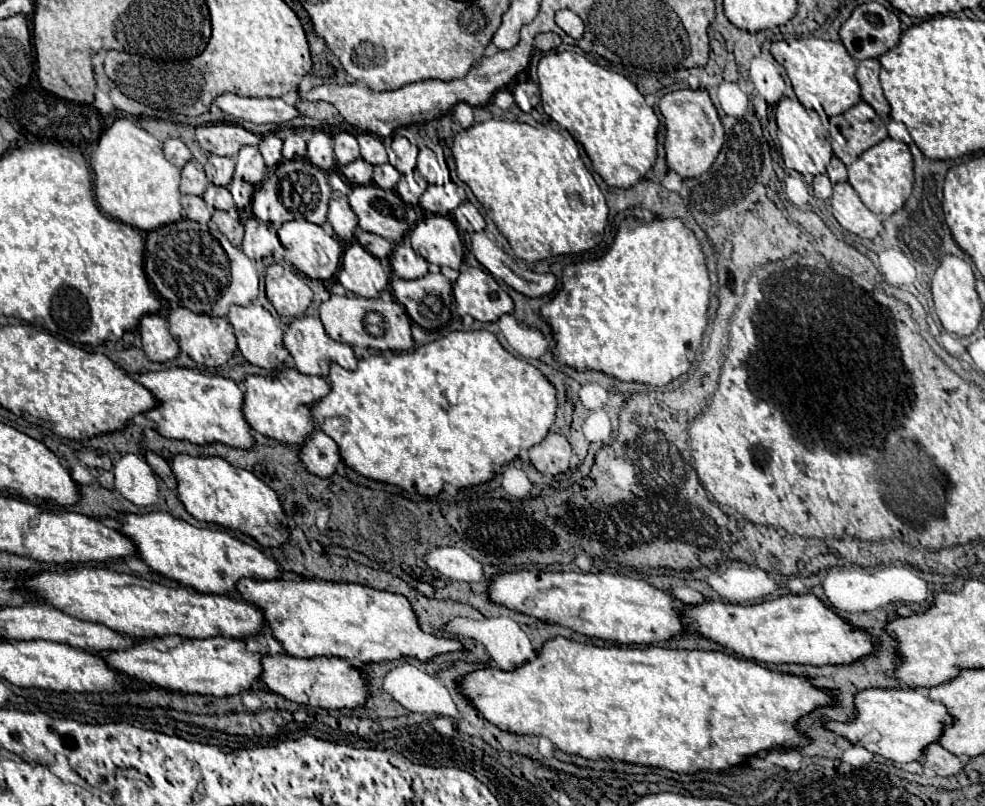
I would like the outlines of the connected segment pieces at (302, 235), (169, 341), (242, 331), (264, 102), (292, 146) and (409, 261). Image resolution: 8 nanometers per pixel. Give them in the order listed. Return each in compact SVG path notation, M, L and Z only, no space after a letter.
M295 219L289 223L283 223L277 231L279 241L285 249L284 259L292 265L295 265L301 273L305 273L311 279L329 279L337 267L339 267L339 259L341 259L341 245L335 237L327 235L319 225L313 225L305 219Z
M145 315L139 323L143 351L149 361L171 361L179 355L179 345L169 333L169 323L161 315Z
M253 303L249 307L239 307L239 305L233 305L229 309L229 315L227 315L233 331L235 331L235 337L237 337L237 345L239 345L239 351L241 355L251 363L251 365L257 365L257 367L263 367L263 369L279 369L283 367L285 359L289 357L289 351L283 347L283 331L279 327L279 323L273 319L273 315L259 303Z
M225 93L215 99L215 105L227 115L235 115L239 119L251 123L285 123L299 117L299 111L285 103L283 99L253 99L239 97L233 93Z
M289 135L289 137L285 137L285 141L283 141L283 157L285 159L297 159L297 157L305 157L305 141L299 137L299 135Z
M397 245L391 257L391 267L401 279L419 279L427 273L427 261L409 245Z

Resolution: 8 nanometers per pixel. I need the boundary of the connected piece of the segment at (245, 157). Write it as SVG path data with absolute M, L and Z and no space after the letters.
M245 147L239 151L235 173L251 185L259 185L263 181L267 167L265 167L263 157L261 157L257 147Z

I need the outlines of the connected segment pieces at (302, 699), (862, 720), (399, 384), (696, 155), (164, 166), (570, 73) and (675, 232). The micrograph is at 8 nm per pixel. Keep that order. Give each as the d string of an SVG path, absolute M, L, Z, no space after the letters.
M263 655L261 659L261 683L265 687L289 701L323 707L323 709L353 709L363 705L369 697L367 681L363 679L361 671L337 657L311 657L311 659L297 659L289 655Z
M863 689L855 695L855 719L841 723L841 721L829 721L823 719L823 727L833 731L835 735L845 737L853 745L865 747L867 751L881 755L885 759L891 759L895 763L909 763L909 761L919 761L923 755L923 749L929 743L935 743L937 737L941 735L941 729L949 723L949 713L939 701L929 701L921 689Z
M481 329L481 331L453 331L447 337L441 337L433 343L421 345L421 347L407 351L407 353L371 355L371 357L359 361L357 371L345 371L341 365L333 363L329 379L331 379L331 393L327 397L323 397L321 401L317 401L311 407L311 413L313 413L317 427L339 445L345 465L369 479L391 483L391 485L397 485L405 491L421 493L425 497L433 497L439 491L443 491L445 483L461 489L461 487L471 487L471 485L491 481L501 471L503 465L517 459L521 449L531 449L545 439L545 435L549 433L549 429L555 421L555 413L557 413L557 391L555 391L553 383L537 367L533 367L525 359L519 359L519 357L511 355L509 351L505 351L501 347L501 343L497 341L497 337L485 329Z
M705 89L673 91L659 99L659 111L665 117L667 127L665 159L669 171L675 171L681 179L691 179L705 173L717 159L717 153L721 151L721 145L725 141L725 131L719 121L717 109L709 99L709 93Z
M121 117L101 135L97 151L93 153L93 159L91 159L91 167L95 171L95 199L97 199L99 207L113 219L123 221L123 223L143 229L143 231L159 229L161 225L183 219L183 209L179 203L179 199L181 199L179 169L165 159L163 143L159 139L155 139L151 133L147 133L145 129L137 127L133 121Z
M547 53L537 65L543 111L583 145L593 169L611 187L633 187L657 157L659 119L637 87L619 73L587 61L581 53Z
M625 217L611 249L603 257L565 267L563 287L555 299L541 307L541 315L555 331L555 359L559 363L567 363L577 371L593 369L621 381L663 387L687 373L701 347L707 327L709 291L711 281L701 241L681 219L669 217L641 223L635 217Z

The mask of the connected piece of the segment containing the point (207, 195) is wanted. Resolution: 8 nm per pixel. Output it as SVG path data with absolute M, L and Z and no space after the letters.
M209 185L209 189L203 193L203 199L205 199L213 209L223 209L223 211L229 211L229 213L235 211L233 197L229 195L229 191L227 191L225 187Z

